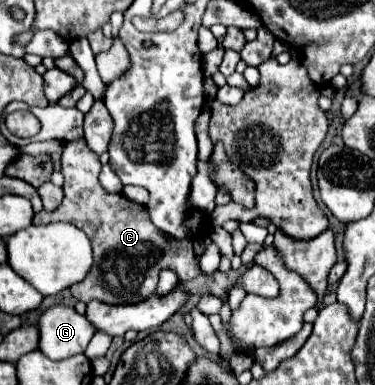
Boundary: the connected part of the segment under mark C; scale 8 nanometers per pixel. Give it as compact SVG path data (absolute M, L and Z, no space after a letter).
M84 137L68 141L64 145L62 173L66 177L62 203L50 213L36 213L34 223L40 225L66 221L74 223L88 235L94 251L94 265L82 283L70 287L70 293L78 301L88 303L92 299L98 299L112 305L144 301L150 293L156 291L158 273L162 269L174 269L180 281L190 281L200 275L200 265L192 249L192 241L174 241L172 237L166 237L160 229L154 227L144 205L126 199L122 193L108 193L100 185L98 155L88 149Z

